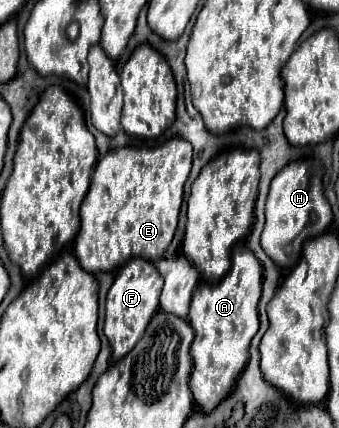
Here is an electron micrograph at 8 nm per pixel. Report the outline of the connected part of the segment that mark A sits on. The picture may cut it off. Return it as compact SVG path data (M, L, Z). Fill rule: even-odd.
M238 246L232 252L232 268L226 278L216 284L202 282L194 294L190 304L188 322L194 328L194 342L190 346L192 354L192 374L190 374L190 390L194 396L194 404L200 412L218 406L226 394L234 388L234 382L242 368L248 362L248 346L252 336L260 328L258 320L258 300L262 288L262 266L252 254L248 246Z

